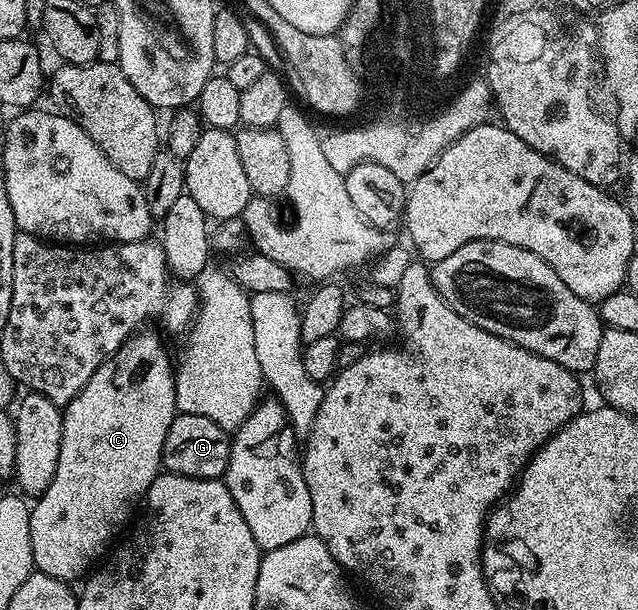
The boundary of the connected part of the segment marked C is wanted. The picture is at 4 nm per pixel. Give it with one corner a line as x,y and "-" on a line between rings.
140,329
132,334
131,337
126,338
121,344
121,348
117,348
117,352
113,352
99,365
97,372
93,372
93,376
89,376
89,384
85,384
85,388
81,388
81,392
77,392
77,396
73,396
73,400
63,410
61,456
57,460
57,472
53,472
53,480
49,484
49,488
45,488
45,492
38,495
36,502
39,503
34,503
31,506
33,560
35,561
35,570
40,574
48,574
66,583
70,583
72,581
71,578
80,577
79,579
82,579
104,557
103,549
106,548
107,541
126,524
127,517
135,510
135,505
137,505
137,510
140,503
144,501
149,484
153,484
155,477
161,473
165,436
169,432
169,424
173,424
177,413
175,406
176,371
173,369
173,358
171,360
170,356
167,355
166,344
153,331
147,329

